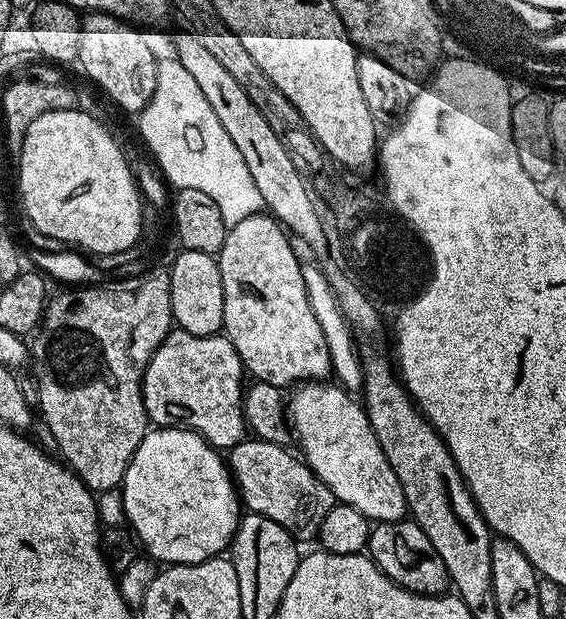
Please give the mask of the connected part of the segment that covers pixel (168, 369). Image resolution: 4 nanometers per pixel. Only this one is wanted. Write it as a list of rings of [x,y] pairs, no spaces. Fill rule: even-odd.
[[[172,330],[155,349],[143,371],[143,405],[147,419],[155,426],[182,426],[194,430],[212,448],[230,450],[245,438],[245,388],[239,385],[243,376],[243,362],[227,335],[194,336]]]

